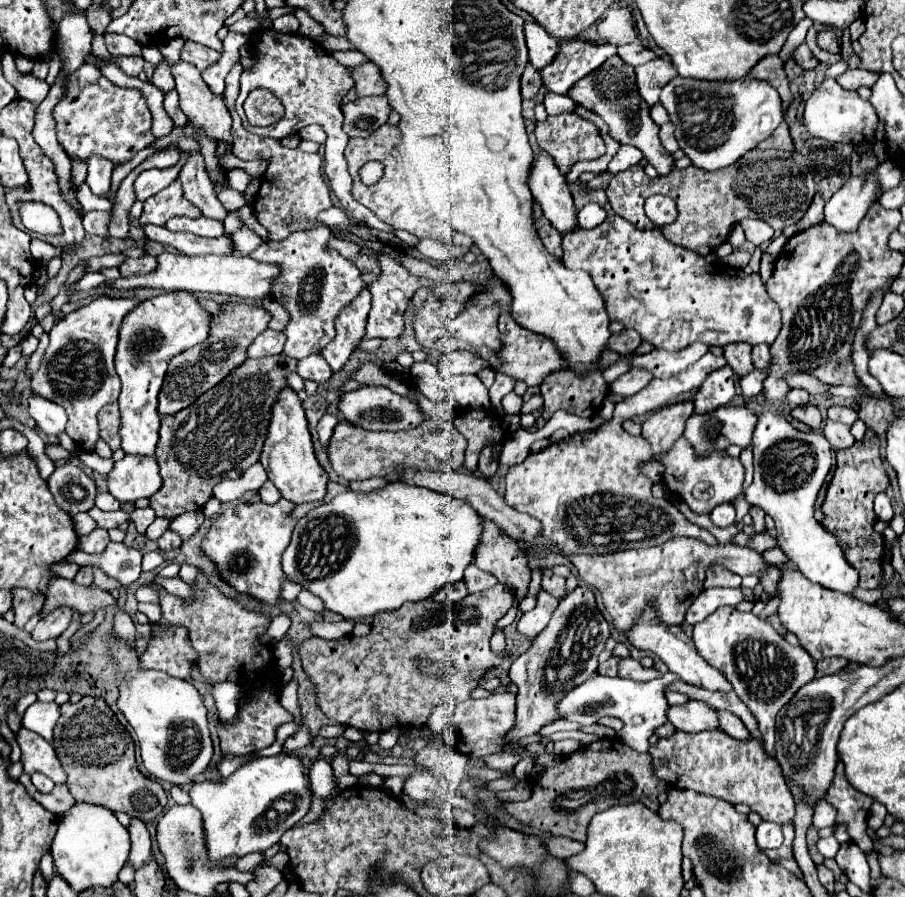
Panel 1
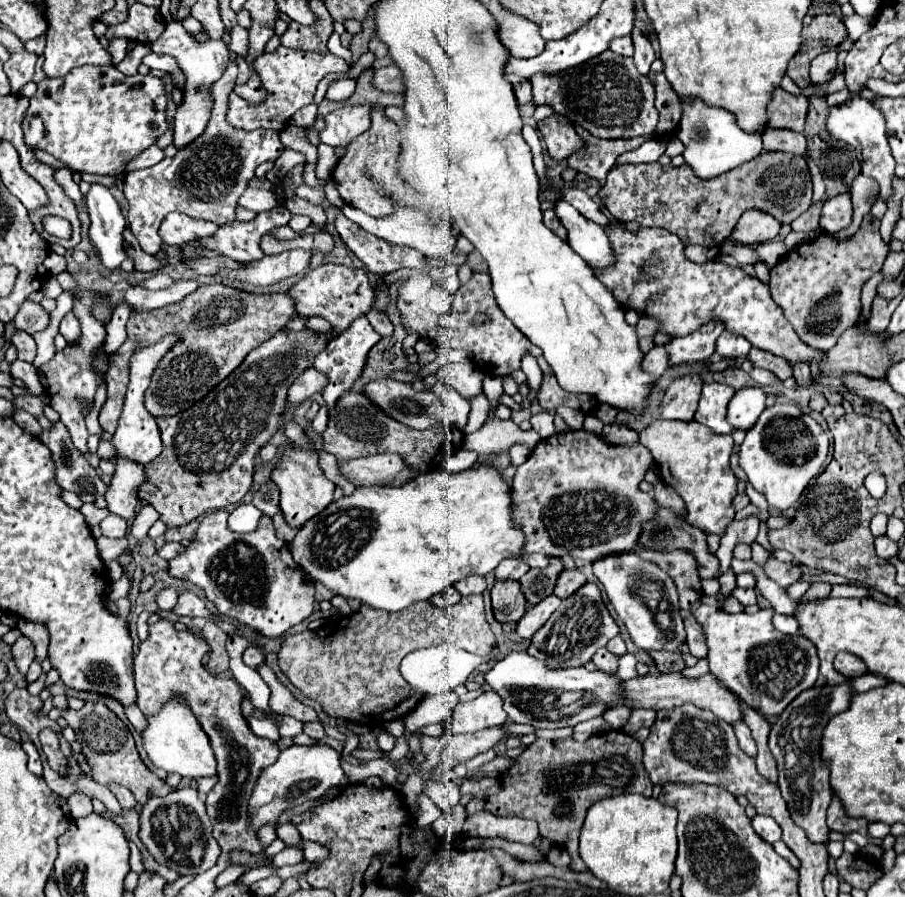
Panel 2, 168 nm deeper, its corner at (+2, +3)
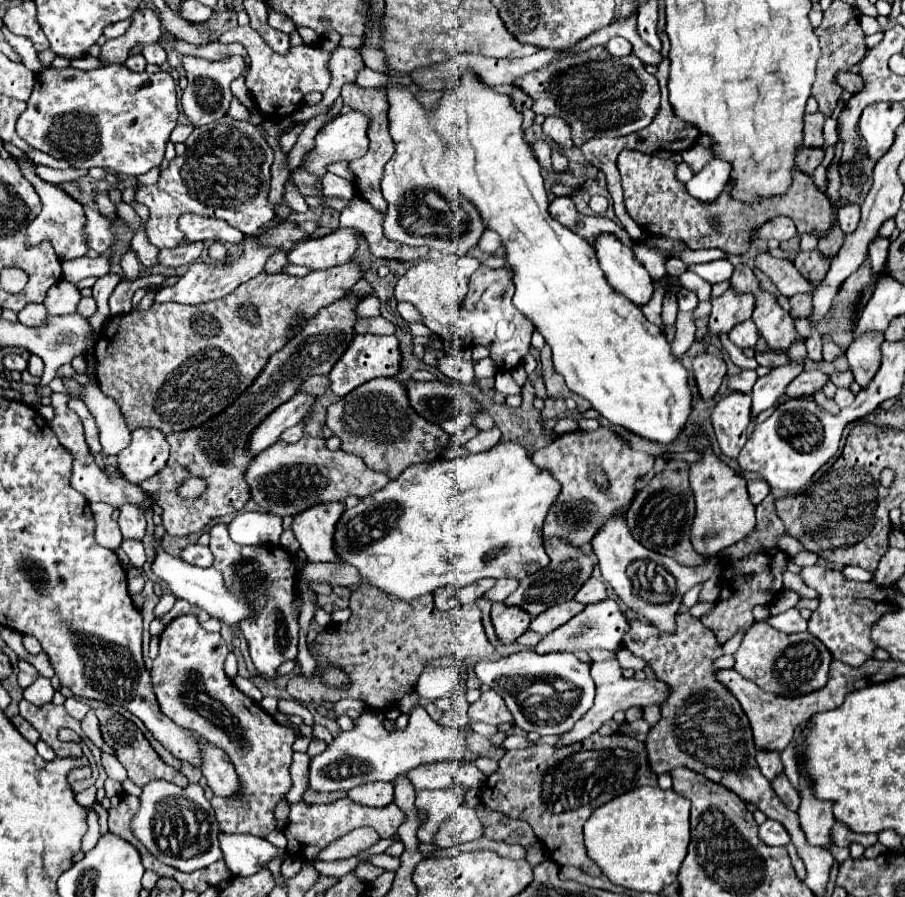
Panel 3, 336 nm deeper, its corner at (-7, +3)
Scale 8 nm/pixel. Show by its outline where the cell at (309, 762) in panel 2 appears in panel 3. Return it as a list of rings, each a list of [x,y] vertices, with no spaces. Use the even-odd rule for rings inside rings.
[[[414,705],[414,709],[410,711],[406,731],[386,731],[382,721],[384,721],[384,715],[380,715],[380,713],[368,713],[368,711],[362,713],[360,719],[354,721],[352,731],[342,731],[326,747],[324,753],[312,757],[310,769],[308,769],[308,789],[316,791],[316,793],[342,791],[342,789],[348,791],[356,785],[370,783],[370,781],[392,781],[396,775],[408,773],[410,769],[414,769],[418,765],[426,765],[426,763],[434,763],[434,761],[452,761],[452,759],[458,759],[466,751],[466,737],[464,737],[466,729],[450,729],[450,727],[438,725],[436,721],[432,721],[432,717],[426,713],[426,709],[422,705]]]

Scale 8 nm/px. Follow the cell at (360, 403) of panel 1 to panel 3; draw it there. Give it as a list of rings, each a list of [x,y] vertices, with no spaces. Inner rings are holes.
[[[406,381],[406,391],[408,391],[408,399],[410,399],[410,407],[424,417],[430,423],[440,425],[446,433],[450,435],[460,435],[464,427],[472,425],[472,413],[478,411],[480,407],[476,405],[476,401],[464,393],[462,389],[448,385],[448,383],[440,383],[440,381]]]

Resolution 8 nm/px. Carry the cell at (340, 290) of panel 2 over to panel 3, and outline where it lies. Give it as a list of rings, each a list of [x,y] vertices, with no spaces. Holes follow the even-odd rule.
[[[370,295],[366,299],[362,299],[356,307],[356,317],[364,319],[364,317],[378,317],[380,315],[380,299],[376,295]]]

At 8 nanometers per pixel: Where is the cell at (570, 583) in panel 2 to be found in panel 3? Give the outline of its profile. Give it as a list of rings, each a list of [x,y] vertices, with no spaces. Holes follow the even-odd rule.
[[[590,577],[590,579],[580,587],[580,591],[576,593],[574,599],[576,599],[578,603],[582,603],[582,605],[590,605],[590,603],[602,601],[604,597],[608,597],[604,583],[602,583],[600,579],[596,579],[596,577]]]

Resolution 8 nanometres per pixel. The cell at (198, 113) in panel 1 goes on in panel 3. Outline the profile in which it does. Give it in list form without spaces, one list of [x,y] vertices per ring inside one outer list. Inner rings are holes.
[[[156,43],[144,47],[142,55],[146,57],[148,63],[154,63],[154,65],[162,65],[162,63],[166,61],[166,51],[164,51],[160,45],[156,45]]]

